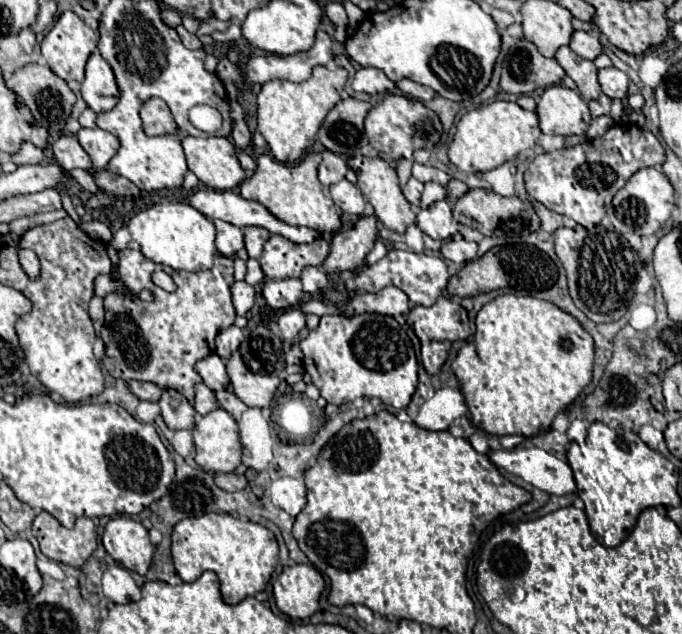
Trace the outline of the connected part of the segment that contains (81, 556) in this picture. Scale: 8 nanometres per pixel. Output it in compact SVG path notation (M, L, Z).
M40 512L34 520L32 534L44 556L72 568L82 568L96 550L96 526L88 518L76 520L76 526L68 530L52 514Z

